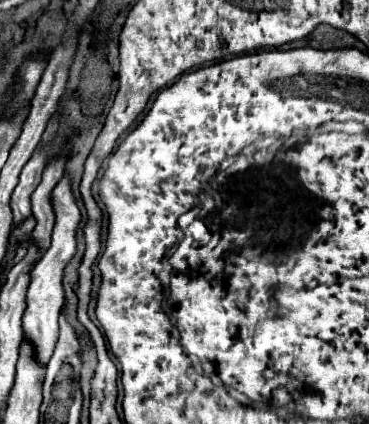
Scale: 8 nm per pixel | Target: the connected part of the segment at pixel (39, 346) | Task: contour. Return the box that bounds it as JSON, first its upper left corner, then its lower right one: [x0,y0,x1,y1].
[22,175,82,363]

